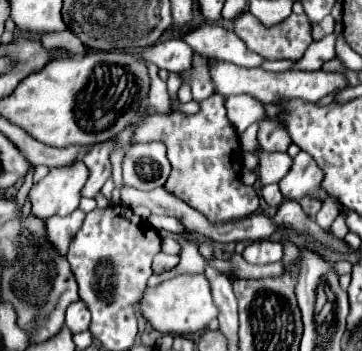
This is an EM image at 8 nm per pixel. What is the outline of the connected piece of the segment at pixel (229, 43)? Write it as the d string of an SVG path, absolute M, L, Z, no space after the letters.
M214 23L194 27L182 39L206 59L220 59L240 67L260 67L264 63L264 57L250 51L234 31L228 31Z

